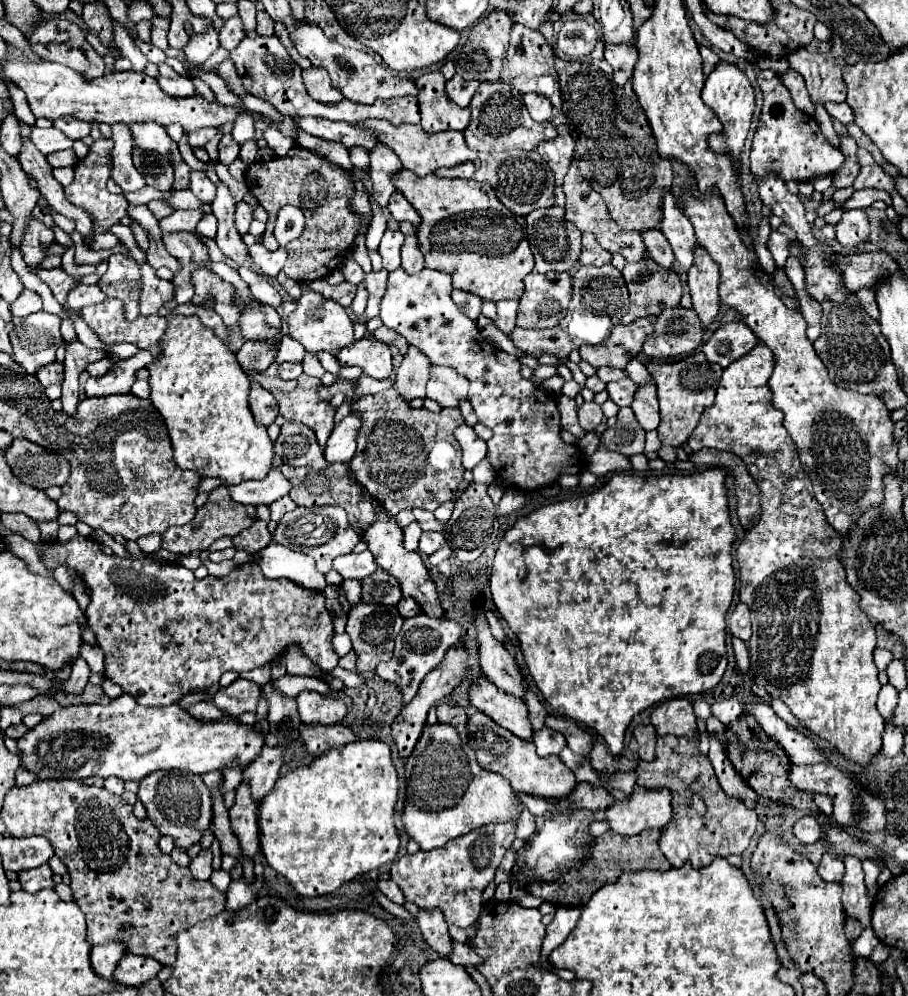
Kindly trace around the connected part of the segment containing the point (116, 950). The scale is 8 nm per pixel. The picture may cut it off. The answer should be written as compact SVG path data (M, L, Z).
M107 943L107 945L99 945L99 947L91 947L93 971L103 979L111 979L115 965L125 955L125 951L127 949L121 943Z

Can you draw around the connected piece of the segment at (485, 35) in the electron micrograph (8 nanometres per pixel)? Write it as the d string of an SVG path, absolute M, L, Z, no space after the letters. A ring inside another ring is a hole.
M491 11L483 21L479 21L471 29L467 43L455 55L453 63L455 63L457 73L467 81L469 79L475 79L475 81L499 81L503 61L505 61L505 53L509 49L509 33L511 33L511 29L513 29L513 21L505 11Z

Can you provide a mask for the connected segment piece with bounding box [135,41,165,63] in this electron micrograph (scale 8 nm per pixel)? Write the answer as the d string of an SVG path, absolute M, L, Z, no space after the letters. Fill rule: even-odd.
M135 41L135 45L141 49L141 53L151 61L151 63L163 63L165 61L165 53L161 49L157 49L151 43L143 43L143 41Z

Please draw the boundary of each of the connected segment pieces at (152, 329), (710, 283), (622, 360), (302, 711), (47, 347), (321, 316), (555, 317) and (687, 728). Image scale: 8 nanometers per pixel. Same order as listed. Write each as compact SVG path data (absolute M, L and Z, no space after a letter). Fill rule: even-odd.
M105 299L99 305L83 307L81 317L93 329L93 333L105 343L133 343L139 349L149 349L165 333L165 317L149 315L137 317L135 321L125 319L123 303L119 299Z
M699 243L693 245L693 265L687 269L687 285L691 289L693 309L697 311L703 327L707 327L719 311L719 269Z
M647 317L637 319L629 325L619 323L601 345L583 345L579 353L581 359L585 359L595 369L599 367L623 369L627 361L641 351L645 337L649 337L649 333L653 333L653 323Z
M301 691L295 697L299 705L299 715L303 723L323 723L323 725L335 725L339 723L345 713L345 701L329 695L321 695L317 691Z
M31 313L19 329L9 333L13 345L13 361L25 367L27 373L35 373L37 367L53 363L59 341L63 341L59 333L61 317L51 313Z
M309 289L303 291L303 295L297 301L297 309L289 315L289 335L295 341L299 341L305 347L305 351L307 351L307 339L311 339L309 341L311 353L329 351L329 353L337 355L341 351L341 347L351 345L355 341L353 339L353 323L347 315L347 311L339 303L335 303L331 299L325 299L323 295L313 293Z
M531 271L525 277L525 293L519 301L517 325L523 329L545 329L555 327L571 299L571 277L569 273L549 271L539 275Z
M687 699L663 701L653 709L651 723L661 737L667 737L667 735L681 737L681 733L697 733L695 713L693 713L691 701Z

